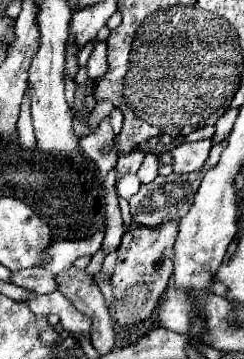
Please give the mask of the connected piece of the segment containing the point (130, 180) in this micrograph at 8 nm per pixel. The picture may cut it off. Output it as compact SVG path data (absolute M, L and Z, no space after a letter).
M126 174L116 183L116 192L120 194L120 198L132 198L140 188L141 182L136 174Z

